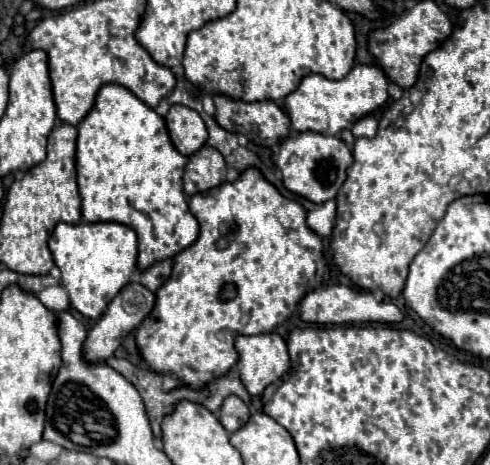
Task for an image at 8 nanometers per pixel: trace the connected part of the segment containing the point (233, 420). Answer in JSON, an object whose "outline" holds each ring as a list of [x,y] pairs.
{"outline":[[[227,396],[219,410],[219,422],[225,426],[227,432],[235,432],[235,430],[243,428],[247,424],[249,416],[251,416],[249,408],[237,396]]]}

